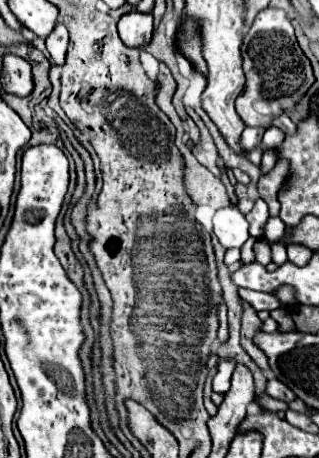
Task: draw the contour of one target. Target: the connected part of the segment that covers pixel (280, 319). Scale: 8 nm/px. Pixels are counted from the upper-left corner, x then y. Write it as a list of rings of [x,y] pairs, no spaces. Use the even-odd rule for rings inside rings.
[[[281,308],[270,311],[270,317],[280,325],[280,332],[293,331],[296,328],[291,315]]]

